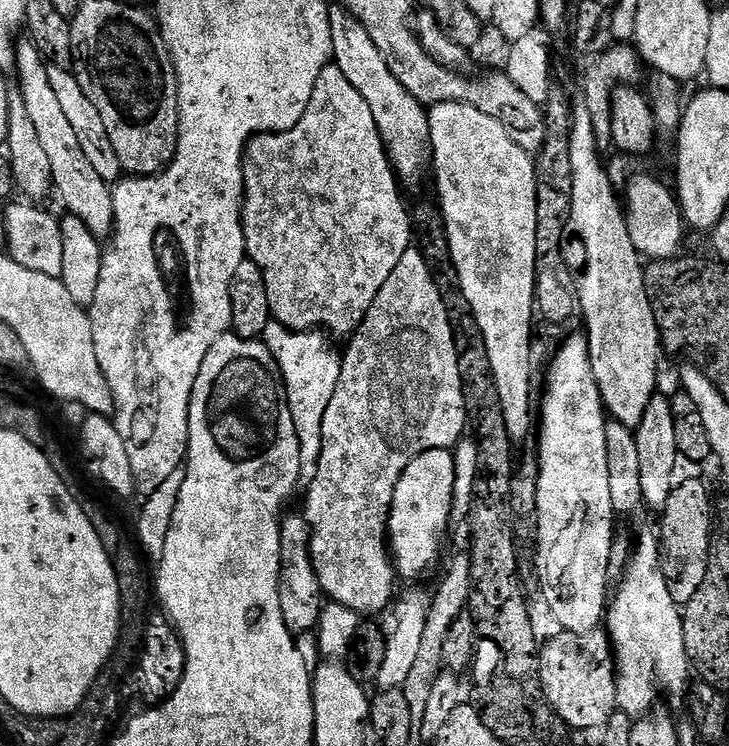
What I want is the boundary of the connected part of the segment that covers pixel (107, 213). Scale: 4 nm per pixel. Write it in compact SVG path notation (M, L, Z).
M24 38L17 43L16 67L14 76L20 79L18 91L22 94L22 102L26 102L26 111L30 114L30 122L34 122L34 134L38 134L42 142L46 159L50 162L50 174L52 175L52 187L55 195L60 195L62 203L68 207L71 215L78 217L98 238L108 238L112 235L112 223L114 222L114 208L112 206L112 188L98 178L94 166L86 159L86 153L78 143L74 135L74 129L70 127L70 121L65 117L50 87L48 67L40 51L31 39Z

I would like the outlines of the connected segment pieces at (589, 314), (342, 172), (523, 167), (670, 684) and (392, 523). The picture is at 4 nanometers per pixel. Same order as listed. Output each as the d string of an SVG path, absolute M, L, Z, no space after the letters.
M583 102L573 103L572 106L572 129L570 130L570 166L574 166L574 194L572 195L572 205L570 206L570 222L568 223L569 233L580 239L580 244L584 247L584 277L581 275L578 280L578 291L580 293L580 312L588 337L588 349L590 350L590 362L594 366L594 378L598 382L600 397L604 403L607 415L611 419L622 422L622 426L635 429L642 422L642 414L646 414L646 406L650 406L653 396L657 395L656 375L660 372L660 356L662 357L662 345L660 342L660 331L654 318L654 310L650 306L650 298L646 298L646 286L644 285L644 264L642 257L637 252L634 242L630 242L630 230L628 229L628 218L625 209L622 207L622 200L616 197L617 185L612 183L612 178L606 164L600 161L602 149L596 145L594 138L594 126L590 123L590 110L586 110Z
M329 62L322 70L322 74L318 74L318 82L314 82L314 94L310 94L310 106L306 106L306 114L302 114L298 126L294 126L285 132L262 132L258 136L253 136L246 147L244 147L244 203L240 206L240 222L244 231L244 250L247 259L255 262L262 270L264 281L266 282L266 298L272 311L272 320L275 323L291 328L293 332L323 330L332 338L337 338L336 336L344 336L343 338L351 337L352 333L359 328L361 322L366 318L374 298L378 298L378 290L382 290L382 286L386 283L386 278L390 278L394 266L398 266L399 260L402 259L402 254L406 254L406 250L413 247L414 229L412 227L410 208L409 205L404 205L404 200L400 197L400 191L402 191L402 188L398 183L396 173L392 170L392 163L388 160L388 151L384 149L384 143L378 130L378 122L374 122L374 114L370 114L370 106L366 103L366 98L362 98L362 94L358 94L358 90L354 86L350 86L350 82L346 79L346 74L342 74L342 70L334 62Z
M442 102L428 108L428 121L430 122L430 134L432 135L432 168L434 176L436 172L436 192L440 195L438 207L444 217L444 229L448 232L448 245L454 266L458 270L458 278L462 286L462 294L466 294L466 302L470 302L470 310L474 318L478 318L478 326L482 326L482 334L486 338L486 350L490 354L490 367L494 370L494 386L498 386L498 402L502 406L502 418L506 418L506 430L513 445L527 438L534 430L534 400L532 404L532 379L534 373L530 366L530 346L532 345L532 311L534 310L534 298L536 297L536 231L538 230L538 198L536 197L536 165L533 157L518 142L510 138L506 126L490 114L482 114L469 104L458 102Z
M640 524L636 528L628 565L615 585L606 609L606 631L616 661L616 707L619 711L633 718L649 715L656 700L656 680L674 699L685 699L690 688L690 665L683 621L681 605L670 598L666 578L662 578L657 529L653 525L651 528L648 524Z
M447 448L442 450L426 450L426 454L418 454L418 458L414 458L414 462L410 462L410 466L406 466L406 470L402 474L402 478L398 482L398 486L394 490L394 502L392 509L388 515L388 540L390 541L390 560L394 565L395 571L401 577L405 576L406 579L412 580L415 576L420 576L436 559L440 556L440 539L444 536L444 531L447 530L448 524L452 520L452 499L454 498L454 458L452 452Z

